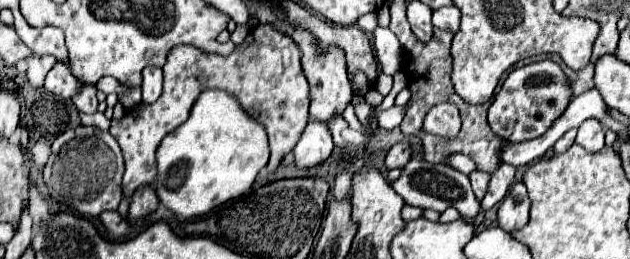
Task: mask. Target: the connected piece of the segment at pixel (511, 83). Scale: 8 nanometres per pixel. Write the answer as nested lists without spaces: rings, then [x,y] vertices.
[[[550,59],[536,61],[514,69],[506,77],[500,93],[494,97],[488,109],[488,123],[492,131],[504,141],[522,143],[536,139],[544,135],[544,131],[548,131],[548,127],[564,113],[564,107],[568,107],[572,97],[572,87],[560,65]]]

